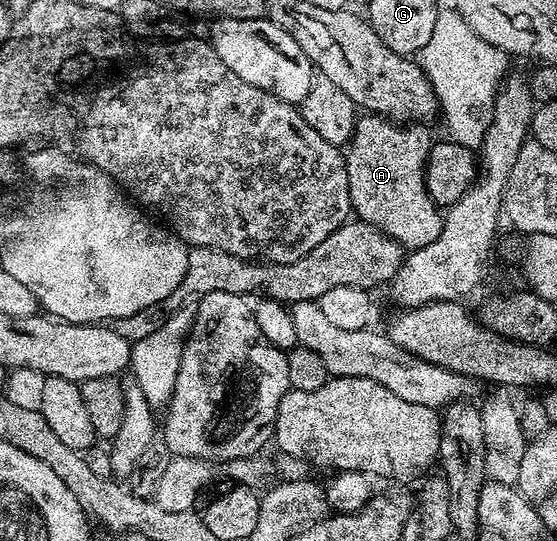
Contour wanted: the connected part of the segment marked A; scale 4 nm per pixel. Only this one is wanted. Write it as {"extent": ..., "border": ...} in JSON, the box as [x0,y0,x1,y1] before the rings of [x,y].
{"extent":[346,113,444,252],"border":[[[365,113],[357,117],[352,141],[346,150],[348,187],[355,217],[361,222],[369,222],[408,252],[438,240],[438,232],[442,232],[444,223],[441,207],[430,196],[424,179],[424,171],[428,168],[428,153],[432,151],[434,141],[433,135],[428,135],[428,128],[424,124],[401,124],[391,118],[382,118],[379,114]]]}

